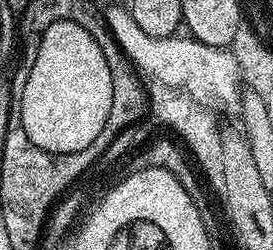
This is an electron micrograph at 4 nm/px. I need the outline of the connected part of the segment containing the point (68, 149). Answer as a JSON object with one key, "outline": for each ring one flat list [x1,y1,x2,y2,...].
{"outline":[[59,18,44,32,40,48,34,53,34,65,29,67,27,74,30,75,26,83,20,86,16,114,28,122,35,145,55,156,78,153,88,148,88,144,100,136,100,128,104,128,112,108,112,72,108,68,108,60,104,60,104,52,100,52,100,44,96,44,94,37,78,21]]}

